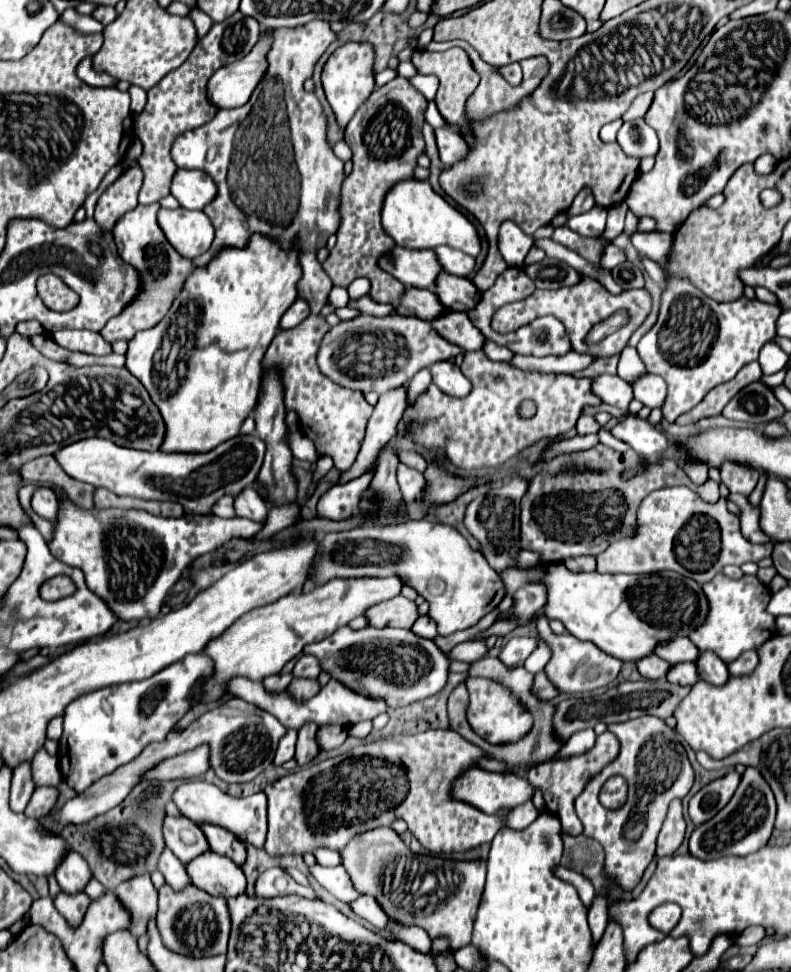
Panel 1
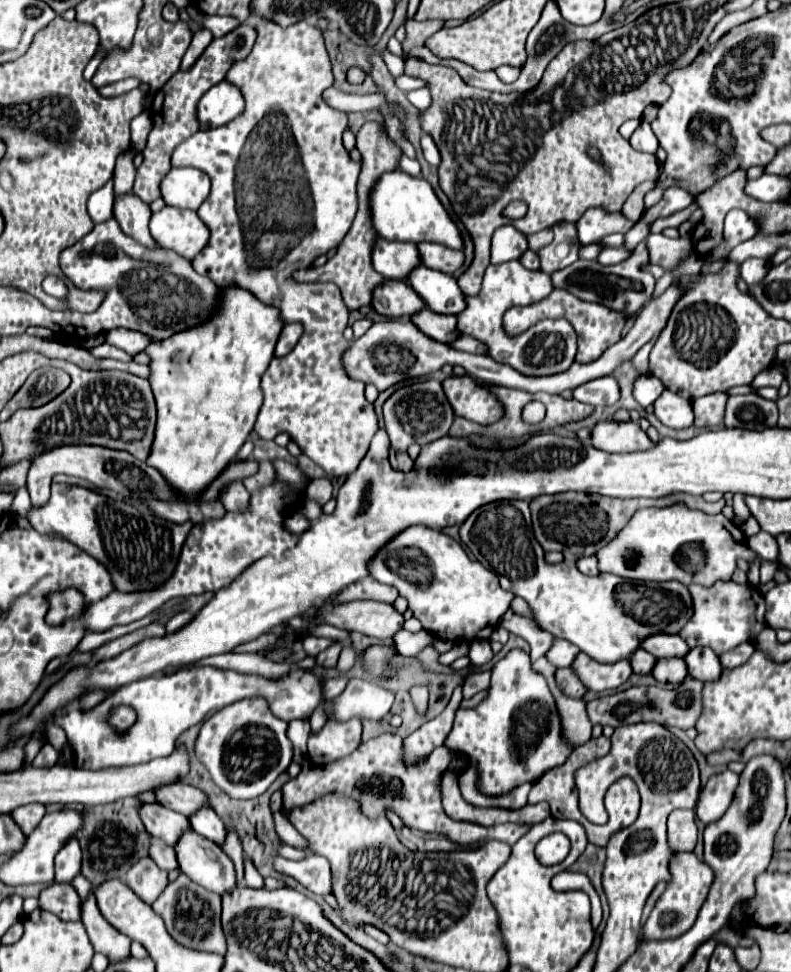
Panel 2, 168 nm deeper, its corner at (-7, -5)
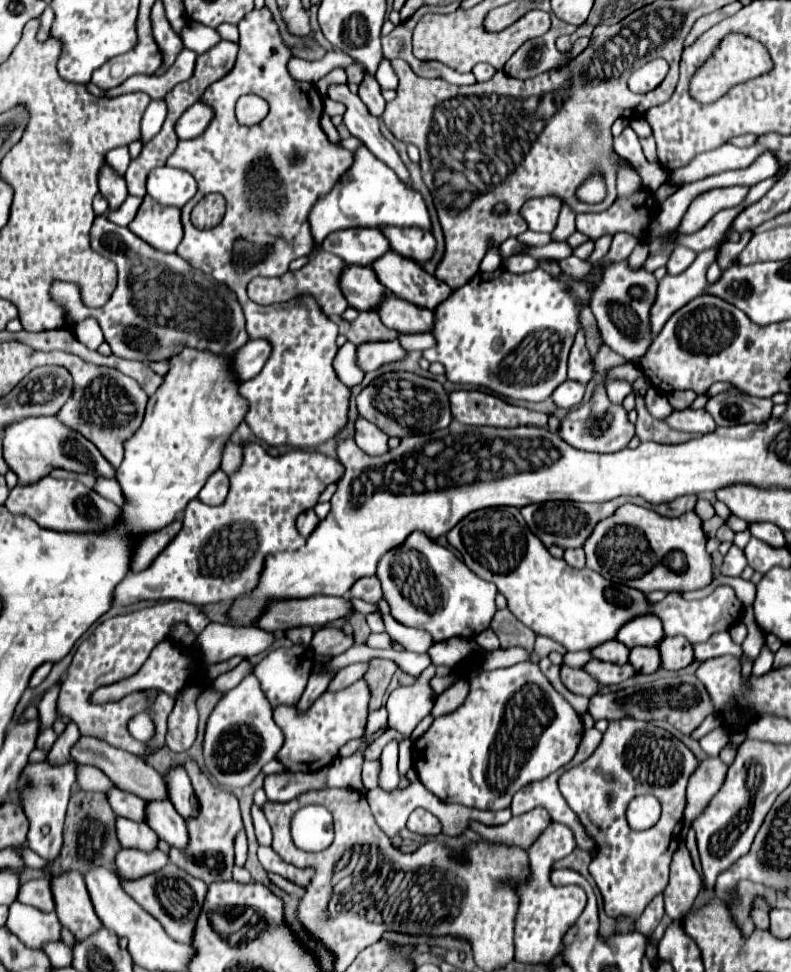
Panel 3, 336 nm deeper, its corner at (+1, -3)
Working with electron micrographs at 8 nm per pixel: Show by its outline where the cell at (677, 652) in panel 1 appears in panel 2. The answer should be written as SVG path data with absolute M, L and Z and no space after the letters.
M658 633L658 637L648 637L642 641L642 649L652 653L656 659L670 659L670 657L686 657L690 647L680 635L666 635Z

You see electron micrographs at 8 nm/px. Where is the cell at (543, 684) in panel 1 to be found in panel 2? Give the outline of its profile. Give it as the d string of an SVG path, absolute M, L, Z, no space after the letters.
M558 669L556 685L558 685L558 689L562 689L562 693L566 697L582 697L586 693L584 685L580 683L580 679L576 677L576 673L572 669Z

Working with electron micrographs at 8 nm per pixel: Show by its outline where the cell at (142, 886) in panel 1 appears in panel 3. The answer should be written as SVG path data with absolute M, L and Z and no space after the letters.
M120 849L116 853L116 865L122 877L138 879L142 875L160 871L168 863L168 855L160 849L140 851L140 849Z

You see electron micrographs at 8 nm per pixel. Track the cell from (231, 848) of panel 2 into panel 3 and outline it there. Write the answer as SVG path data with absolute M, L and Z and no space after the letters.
M186 759L184 769L192 781L200 811L196 817L186 819L188 845L184 849L170 847L170 861L174 865L182 867L186 873L202 879L208 885L214 881L230 881L232 879L232 867L234 867L234 837L242 829L238 799L232 791L226 791L222 787L212 785L210 779L200 771L196 761Z

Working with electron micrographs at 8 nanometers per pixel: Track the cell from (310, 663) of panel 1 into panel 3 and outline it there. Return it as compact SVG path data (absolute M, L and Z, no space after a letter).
M326 625L326 627L320 627L314 631L310 645L316 655L336 657L336 655L344 653L346 649L350 649L352 643L354 643L354 635L346 635L342 629Z

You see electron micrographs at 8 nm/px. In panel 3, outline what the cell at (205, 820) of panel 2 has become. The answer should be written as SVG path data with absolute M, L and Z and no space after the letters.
M184 767L168 769L168 773L164 775L164 781L166 781L168 799L172 801L174 809L184 819L188 819L190 815L198 815L198 799L194 795L194 789L190 785L190 779L188 779Z

